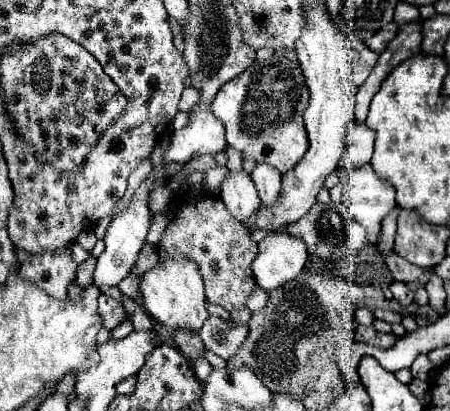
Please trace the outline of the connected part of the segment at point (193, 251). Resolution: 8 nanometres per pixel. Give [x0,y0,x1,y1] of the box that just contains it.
[157,189,257,311]

